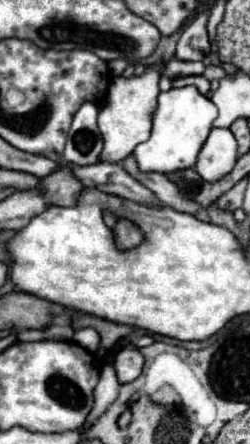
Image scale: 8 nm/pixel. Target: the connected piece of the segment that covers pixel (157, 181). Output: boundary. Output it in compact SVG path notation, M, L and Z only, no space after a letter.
M129 155L127 159L123 159L121 165L123 165L123 169L125 169L135 181L139 181L141 185L145 185L163 205L167 205L167 207L171 207L171 209L175 209L175 211L179 211L179 213L193 215L193 217L199 219L199 221L209 221L207 211L205 211L203 207L199 207L197 203L181 197L179 187L177 187L175 183L171 183L163 173L143 173L143 171L139 171L133 155Z

